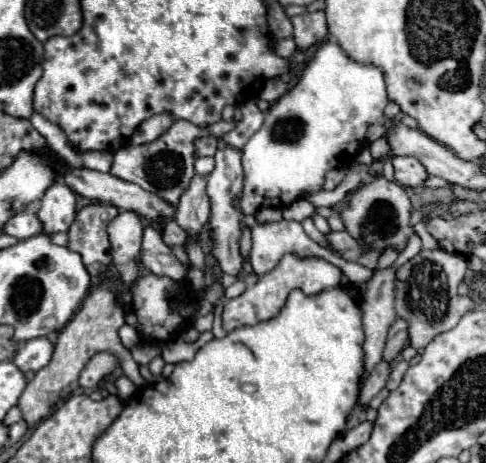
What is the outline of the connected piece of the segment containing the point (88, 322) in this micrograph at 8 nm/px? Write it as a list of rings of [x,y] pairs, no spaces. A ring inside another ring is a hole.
[[[105,282],[97,288],[93,288],[89,292],[89,296],[85,298],[81,310],[59,332],[51,362],[35,374],[35,378],[27,384],[25,392],[19,398],[17,406],[23,414],[23,420],[27,422],[27,428],[33,428],[43,418],[47,418],[49,412],[55,408],[55,404],[59,404],[61,400],[65,400],[69,394],[73,394],[79,388],[79,374],[97,352],[109,352],[109,354],[117,356],[123,372],[127,372],[127,376],[133,380],[133,384],[145,386],[145,380],[139,374],[137,362],[131,358],[131,352],[127,348],[123,348],[123,344],[119,340],[119,328],[123,324],[125,324],[125,314],[121,310],[121,306],[117,304],[117,294],[111,290],[111,282]]]

